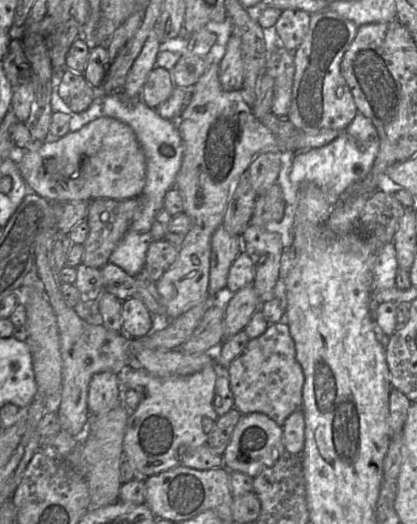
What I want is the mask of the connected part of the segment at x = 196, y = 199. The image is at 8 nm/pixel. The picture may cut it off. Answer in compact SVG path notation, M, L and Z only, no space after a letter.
M211 60L198 82L189 90L189 99L178 116L184 152L175 187L183 198L183 212L191 219L191 228L178 248L174 263L157 280L169 319L175 319L209 295L211 238L223 224L227 203L249 165L264 152L294 154L331 143L343 130L322 130L308 134L297 130L290 135L275 135L253 112L241 90L226 91L219 80L219 65Z

